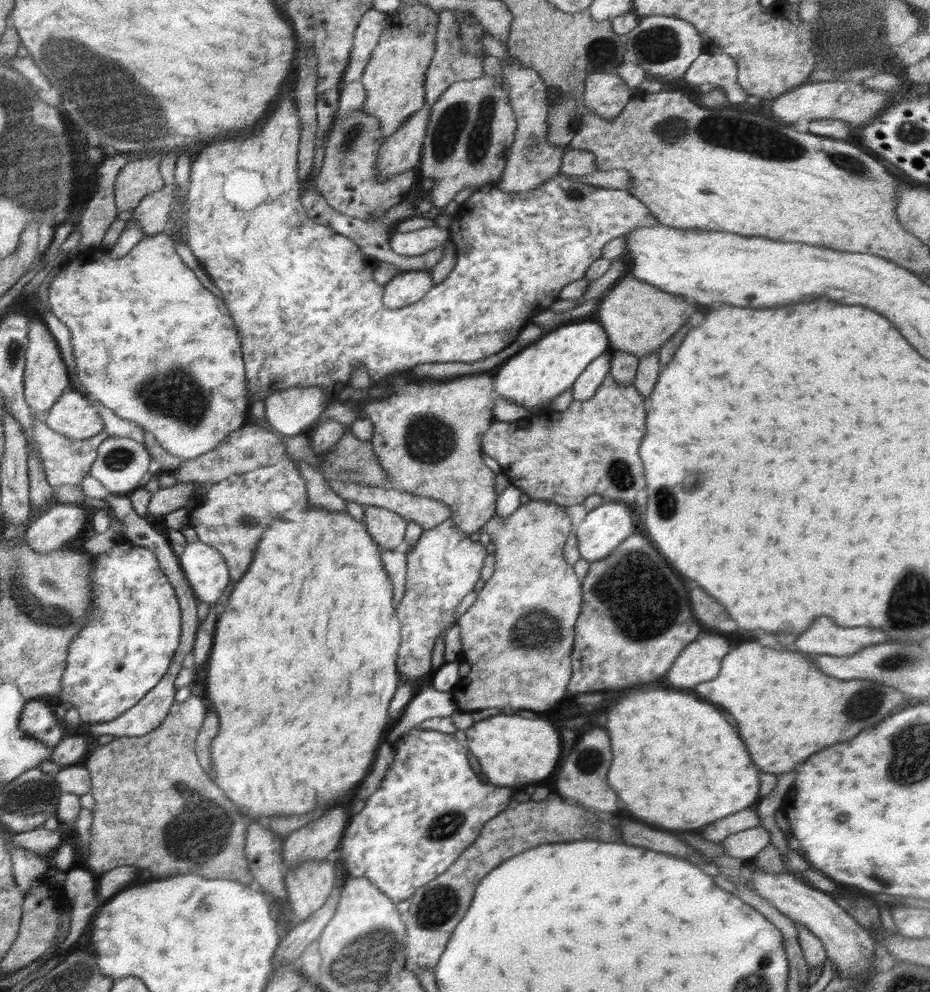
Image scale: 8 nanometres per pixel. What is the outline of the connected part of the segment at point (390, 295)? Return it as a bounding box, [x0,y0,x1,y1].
[383,270,433,310]

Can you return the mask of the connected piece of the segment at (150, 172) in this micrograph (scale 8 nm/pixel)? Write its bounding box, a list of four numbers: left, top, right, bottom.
[115,153,164,213]

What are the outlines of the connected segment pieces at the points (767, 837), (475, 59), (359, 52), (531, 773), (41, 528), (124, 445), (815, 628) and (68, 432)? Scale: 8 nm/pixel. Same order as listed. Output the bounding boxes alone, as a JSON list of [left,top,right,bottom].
[[720,827,771,861],[425,10,488,105],[338,9,386,92],[466,716,560,790],[24,503,87,554],[89,437,152,495],[792,616,890,656],[42,391,104,440]]

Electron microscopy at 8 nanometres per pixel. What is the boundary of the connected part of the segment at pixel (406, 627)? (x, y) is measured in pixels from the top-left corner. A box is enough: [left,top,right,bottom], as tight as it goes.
[395,518,488,689]

